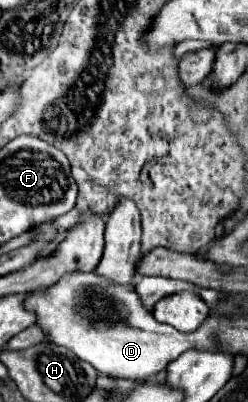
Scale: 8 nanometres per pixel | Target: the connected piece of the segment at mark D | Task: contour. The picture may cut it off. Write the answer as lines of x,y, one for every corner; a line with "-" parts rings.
73,271
73,273
67,273
65,277
61,277
55,285
35,289
33,293
27,295
25,309
33,311
37,315
35,323
37,323
37,327
43,329
43,333
47,333
45,335
47,341
67,347
81,361
91,363
101,375
107,375
113,379
133,379
133,381
153,377
155,373
165,369
175,357
179,357
179,353
183,353
187,349
195,349
195,345
211,345
209,335
211,335
211,325
215,325
215,321
205,321
201,325
201,329
195,333
179,333
171,325
155,321
155,317
145,309
141,297
133,285
109,281
107,277
97,275
95,271
91,271
91,273

